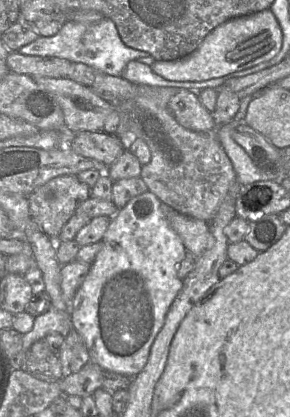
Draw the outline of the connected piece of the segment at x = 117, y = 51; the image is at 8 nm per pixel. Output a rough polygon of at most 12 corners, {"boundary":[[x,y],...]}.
{"boundary":[[69,19],[17,52],[122,75],[148,52],[126,46],[115,23]]}

